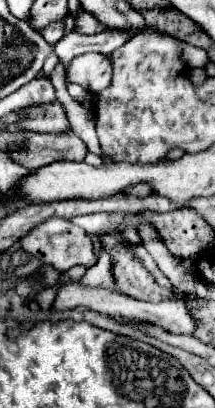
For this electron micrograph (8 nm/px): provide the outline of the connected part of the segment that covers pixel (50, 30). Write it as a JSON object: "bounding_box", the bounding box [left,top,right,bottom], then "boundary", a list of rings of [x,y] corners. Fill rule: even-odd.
{"bounding_box":[40,23,64,45],"boundary":[[[50,23],[50,25],[46,25],[46,27],[40,31],[40,35],[42,35],[50,45],[56,45],[56,43],[64,37],[64,25],[62,25],[62,23]]]}

